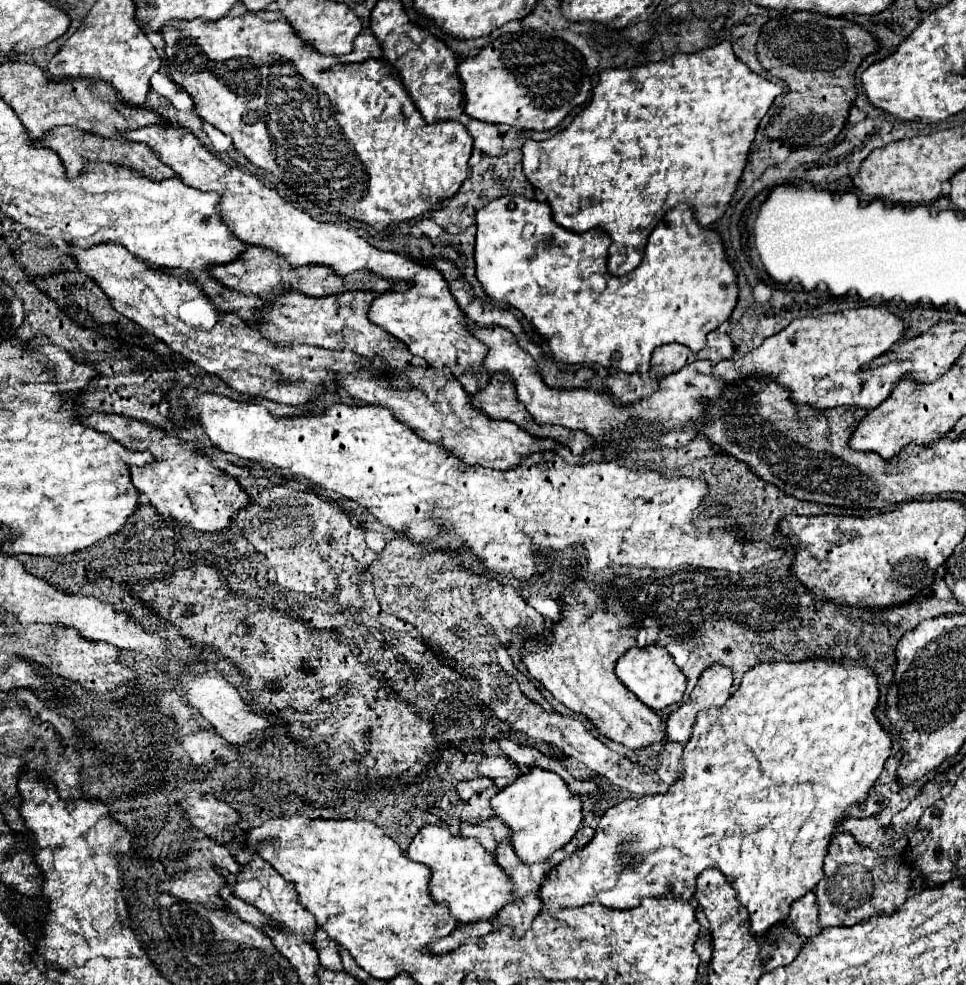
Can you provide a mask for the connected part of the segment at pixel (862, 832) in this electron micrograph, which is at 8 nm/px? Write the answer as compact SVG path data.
M848 818L842 822L842 830L846 834L852 834L856 842L860 842L860 846L870 850L882 848L886 840L884 828L874 818Z

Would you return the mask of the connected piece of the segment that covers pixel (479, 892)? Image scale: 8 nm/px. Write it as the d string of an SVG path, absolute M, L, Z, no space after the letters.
M424 826L408 844L406 856L432 870L428 884L432 900L446 904L460 924L494 918L500 906L512 900L512 884L476 838L452 836L444 826Z

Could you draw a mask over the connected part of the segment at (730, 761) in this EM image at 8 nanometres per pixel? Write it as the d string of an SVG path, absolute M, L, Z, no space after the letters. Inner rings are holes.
M806 660L806 662L776 662L776 664L758 664L748 670L738 686L738 690L728 698L728 702L720 708L702 710L692 726L692 736L684 746L680 758L680 778L670 786L668 794L652 794L642 798L624 800L604 812L600 818L600 826L596 828L594 838L572 856L564 858L556 868L552 868L540 884L538 898L544 906L564 906L564 908L580 908L590 902L598 902L606 908L626 910L634 908L646 896L662 896L674 900L690 900L696 888L696 876L706 868L718 868L732 888L738 894L738 902L750 912L750 930L756 936L762 936L772 924L788 920L788 908L794 900L804 896L808 890L814 890L816 884L824 876L824 858L828 854L828 842L832 838L832 830L844 812L864 800L878 780L886 758L890 756L890 736L882 730L878 720L872 716L878 704L878 682L876 674L868 668L854 666L850 660L846 662L824 662L824 660Z

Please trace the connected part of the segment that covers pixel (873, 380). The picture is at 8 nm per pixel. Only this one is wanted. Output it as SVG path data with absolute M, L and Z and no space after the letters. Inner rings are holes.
M864 306L818 318L798 318L776 336L766 338L752 354L742 356L736 374L772 374L772 378L764 380L784 386L792 396L792 404L808 404L816 410L836 406L872 410L888 398L892 388L910 370L910 362L886 364L866 376L858 376L858 370L890 350L902 334L904 322L880 306Z

